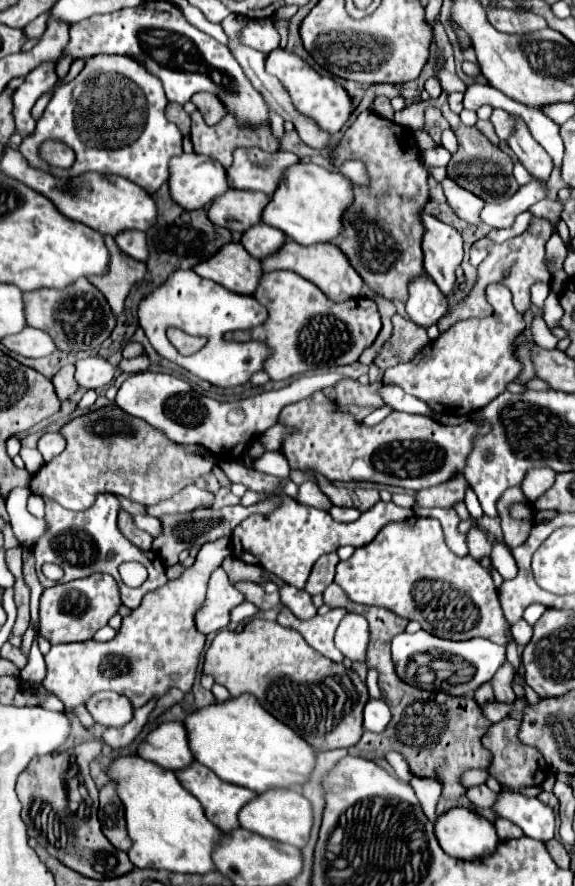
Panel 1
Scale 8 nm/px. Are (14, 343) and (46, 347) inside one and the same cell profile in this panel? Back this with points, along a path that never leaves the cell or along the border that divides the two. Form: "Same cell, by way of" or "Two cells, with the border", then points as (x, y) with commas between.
Same cell, by way of (29, 350)

